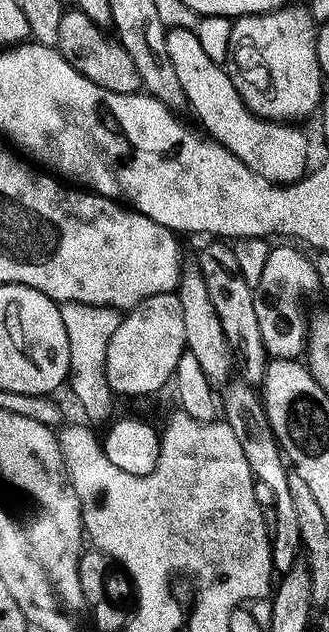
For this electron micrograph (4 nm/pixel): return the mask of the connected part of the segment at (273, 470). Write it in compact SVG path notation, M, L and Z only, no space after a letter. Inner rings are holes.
M232 380L222 390L224 393L223 399L221 395L221 413L227 425L233 427L233 435L237 435L237 439L241 443L241 451L245 451L245 459L249 459L252 477L255 478L256 482L263 484L264 481L271 488L272 495L275 496L271 563L280 574L284 574L290 571L293 563L300 560L301 557L297 507L293 503L293 495L289 493L289 479L287 478L289 465L285 460L283 450L279 448L278 441L275 440L275 432L271 429L267 414L263 411L262 400L257 396L256 390L254 393L249 386L234 381Z

